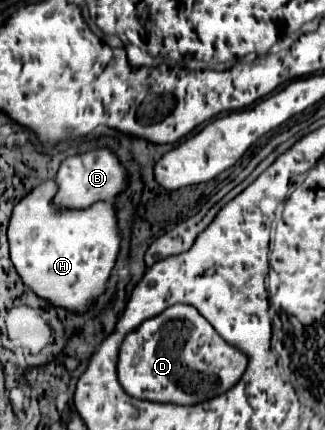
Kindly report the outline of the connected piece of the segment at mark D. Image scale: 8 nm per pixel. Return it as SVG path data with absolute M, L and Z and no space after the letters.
M174 304L124 336L118 352L118 382L132 396L150 402L194 406L228 392L244 374L246 356L226 344L194 306Z

